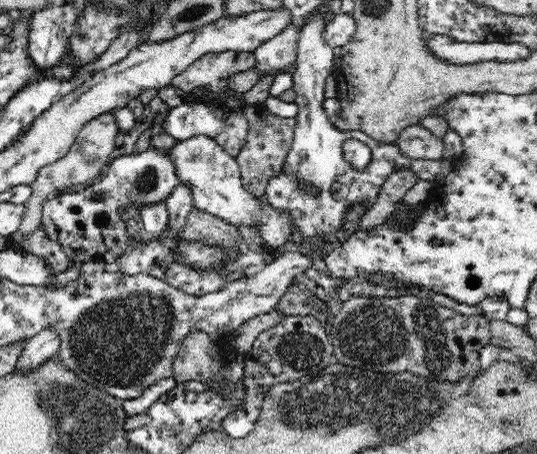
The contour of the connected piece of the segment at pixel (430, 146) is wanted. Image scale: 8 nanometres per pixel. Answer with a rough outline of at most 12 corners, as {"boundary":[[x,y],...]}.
{"boundary":[[422,124],[405,128],[395,144],[409,159],[443,157],[444,141]]}

